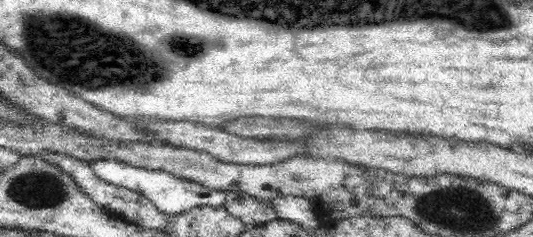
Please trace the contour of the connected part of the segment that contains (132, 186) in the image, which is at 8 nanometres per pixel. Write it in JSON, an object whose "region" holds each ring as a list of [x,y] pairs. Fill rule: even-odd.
{"region":[[[115,159],[96,160],[90,164],[96,175],[104,182],[127,188],[132,192],[141,193],[142,196],[153,202],[160,209],[160,212],[167,215],[179,215],[193,208],[219,207],[226,200],[225,192],[206,188],[196,182],[184,180],[182,177],[158,169],[138,168]]]}

